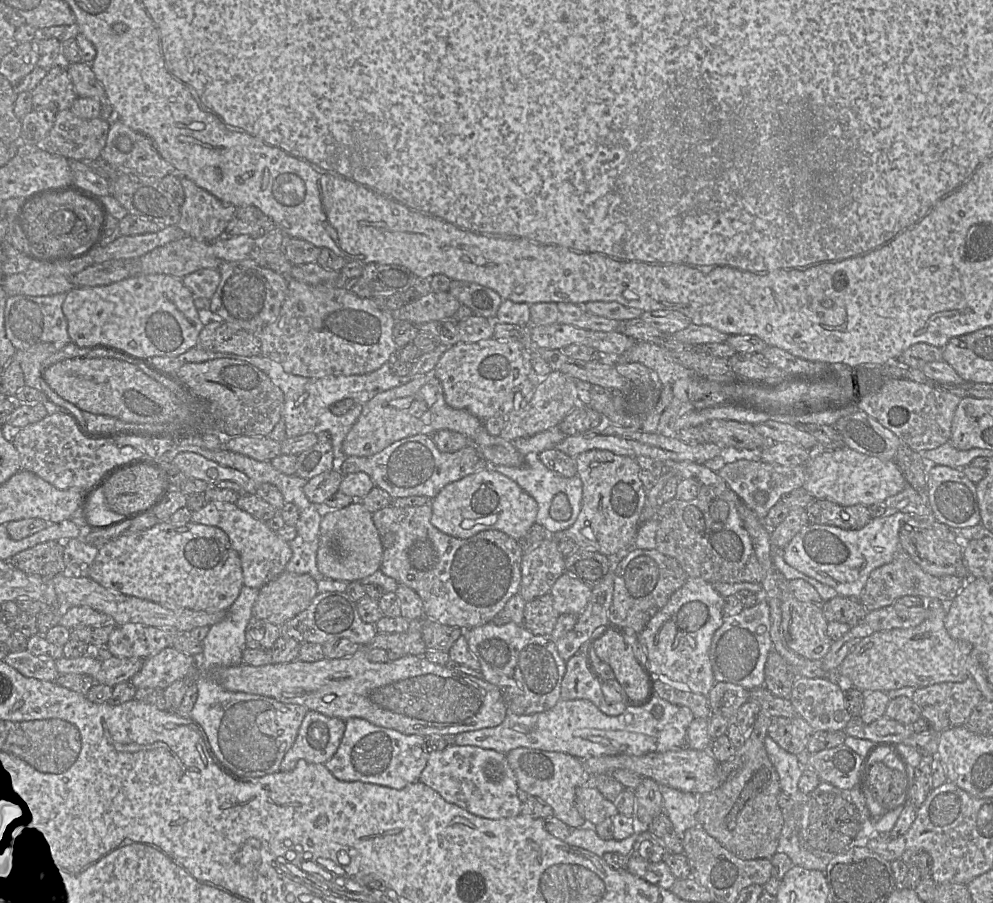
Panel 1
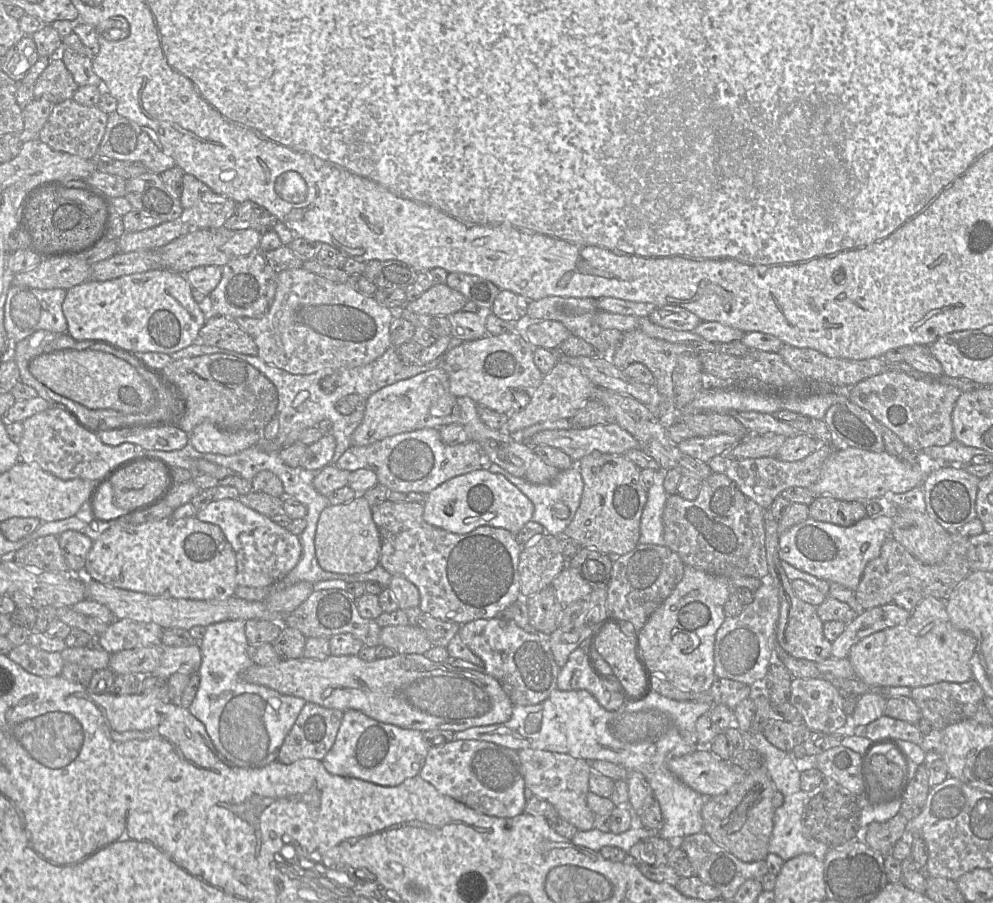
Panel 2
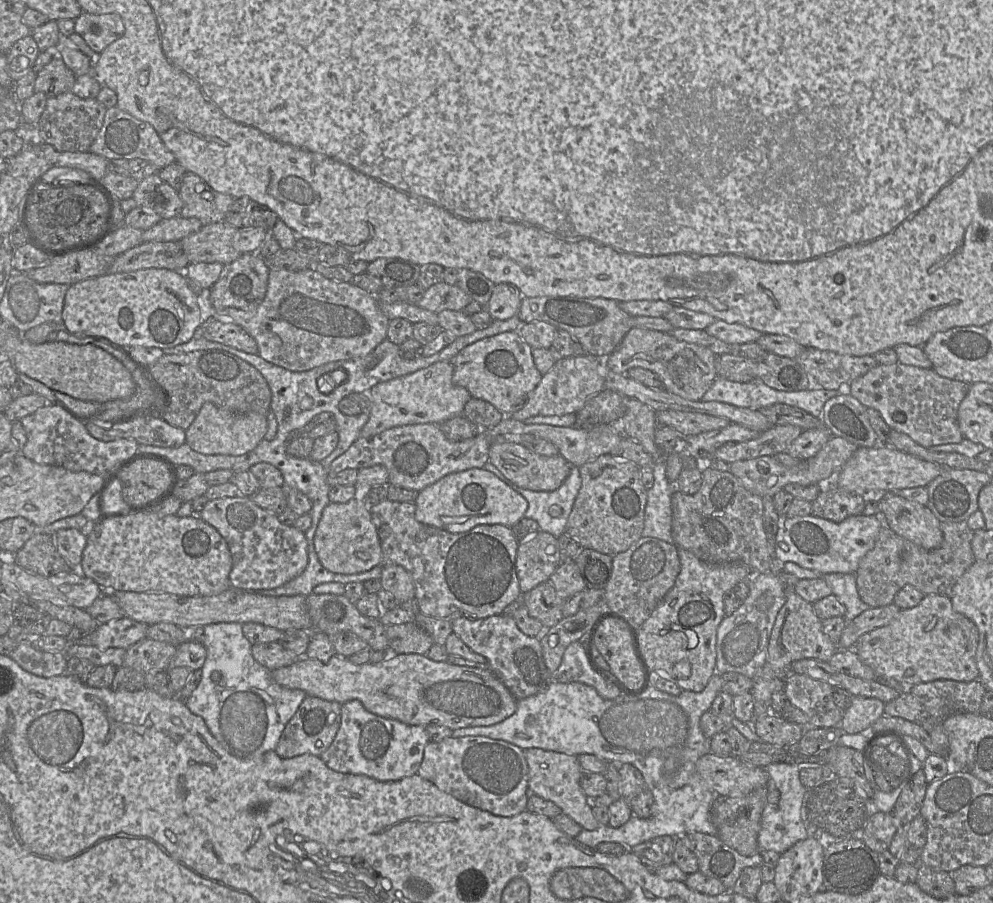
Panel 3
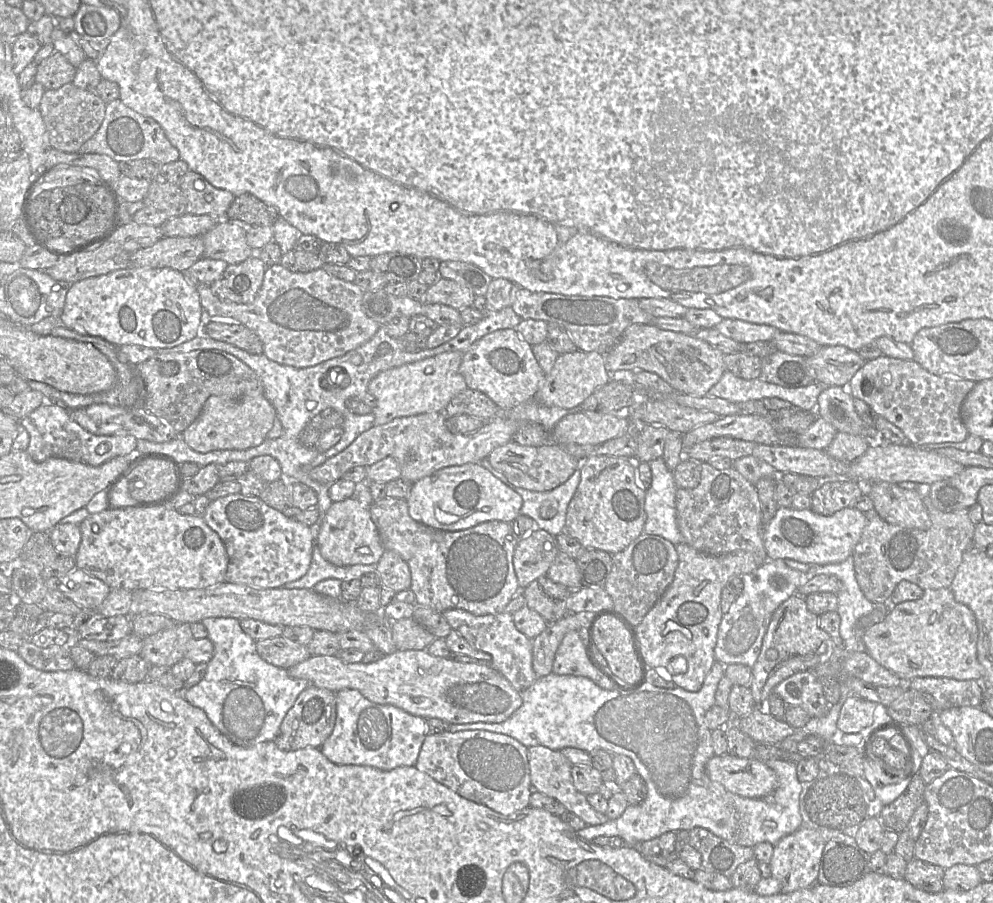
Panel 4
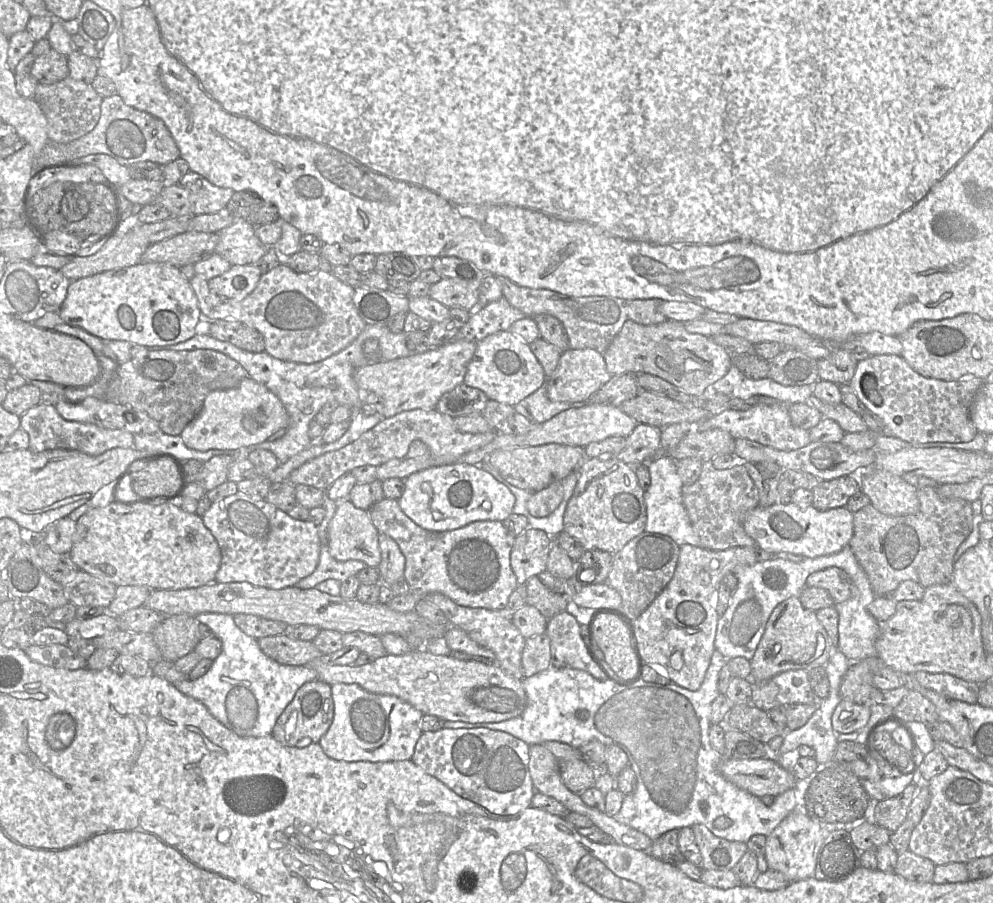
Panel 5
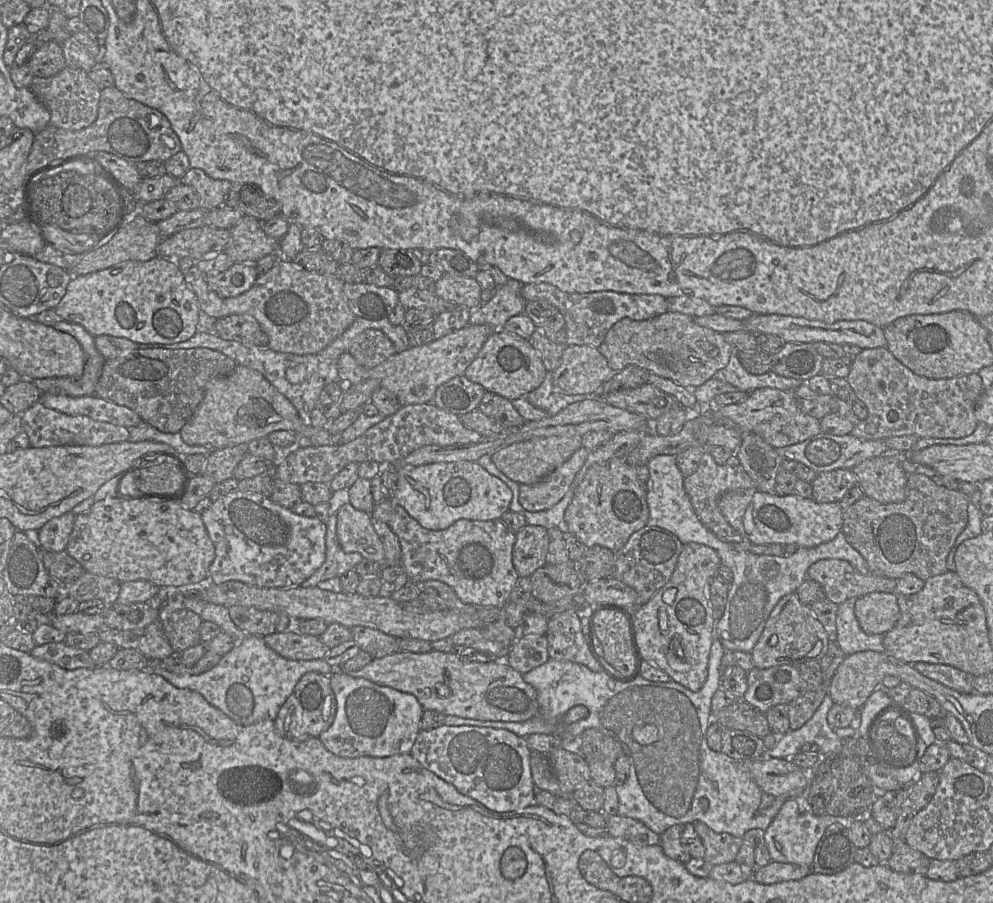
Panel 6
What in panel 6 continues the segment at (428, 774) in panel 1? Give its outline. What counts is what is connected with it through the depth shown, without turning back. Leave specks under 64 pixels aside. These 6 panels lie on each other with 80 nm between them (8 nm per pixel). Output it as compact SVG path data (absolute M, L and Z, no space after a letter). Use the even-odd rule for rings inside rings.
M443 725L420 730L409 752L423 767L495 812L535 805L536 786L525 738L506 729Z

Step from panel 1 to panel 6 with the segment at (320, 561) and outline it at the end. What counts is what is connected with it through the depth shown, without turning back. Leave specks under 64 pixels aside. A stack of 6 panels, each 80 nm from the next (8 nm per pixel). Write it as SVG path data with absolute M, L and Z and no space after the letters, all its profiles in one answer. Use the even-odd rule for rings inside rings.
M343 503L337 511L337 538L346 553L357 552L364 559L384 563L384 548L374 530L371 515Z

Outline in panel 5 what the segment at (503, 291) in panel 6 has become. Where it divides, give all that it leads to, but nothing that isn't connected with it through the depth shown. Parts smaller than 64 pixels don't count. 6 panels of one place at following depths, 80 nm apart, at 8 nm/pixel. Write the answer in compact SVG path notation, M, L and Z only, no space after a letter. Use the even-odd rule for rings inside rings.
M502 296L484 307L477 307L451 341L478 342L493 333L509 330L515 321L524 317L526 316L523 312L512 306Z

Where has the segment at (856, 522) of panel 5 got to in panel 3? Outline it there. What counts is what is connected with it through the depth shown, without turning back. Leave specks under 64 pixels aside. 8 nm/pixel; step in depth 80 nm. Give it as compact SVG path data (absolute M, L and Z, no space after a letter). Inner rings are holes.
M967 521L941 522L943 542L940 547L925 550L899 536L887 525L879 531L874 547L860 560L855 573L856 586L861 600L870 608L893 603L895 595L905 586L912 585L924 595L937 594L950 597L962 575L976 561L972 552L972 531Z

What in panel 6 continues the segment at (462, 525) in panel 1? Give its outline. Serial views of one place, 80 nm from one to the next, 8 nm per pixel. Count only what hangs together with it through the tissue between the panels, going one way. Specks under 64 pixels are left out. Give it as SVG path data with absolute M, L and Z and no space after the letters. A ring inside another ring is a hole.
M477 462L393 465L399 486L394 500L423 528L444 530L459 519L488 521L509 511L512 491Z

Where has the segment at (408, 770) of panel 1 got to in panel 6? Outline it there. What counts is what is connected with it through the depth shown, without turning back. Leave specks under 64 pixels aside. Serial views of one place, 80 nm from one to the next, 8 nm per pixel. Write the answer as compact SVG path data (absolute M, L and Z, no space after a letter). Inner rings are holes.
M334 669L330 679L337 711L333 723L318 736L329 752L343 758L359 758L389 757L411 751L424 712L415 696L350 676L342 669Z

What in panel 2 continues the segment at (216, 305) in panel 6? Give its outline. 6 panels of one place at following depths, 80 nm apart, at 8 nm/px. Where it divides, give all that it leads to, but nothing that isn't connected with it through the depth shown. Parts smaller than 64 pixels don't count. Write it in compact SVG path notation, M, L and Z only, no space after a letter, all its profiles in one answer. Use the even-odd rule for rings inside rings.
M303 268L277 274L274 300L262 316L238 317L235 322L249 334L258 348L258 357L291 374L309 375L325 369L354 368L366 365L392 346L390 325L396 313L382 306L374 296L358 292L348 283L335 283Z

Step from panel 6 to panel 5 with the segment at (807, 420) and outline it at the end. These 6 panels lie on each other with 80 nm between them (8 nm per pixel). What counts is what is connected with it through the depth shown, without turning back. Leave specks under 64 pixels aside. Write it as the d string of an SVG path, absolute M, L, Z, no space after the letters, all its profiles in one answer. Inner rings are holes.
M785 403L778 405L757 404L748 410L726 409L719 414L710 416L694 426L697 430L721 429L728 432L734 439L745 438L759 442L778 450L794 450L810 442L809 430L792 424L789 406Z

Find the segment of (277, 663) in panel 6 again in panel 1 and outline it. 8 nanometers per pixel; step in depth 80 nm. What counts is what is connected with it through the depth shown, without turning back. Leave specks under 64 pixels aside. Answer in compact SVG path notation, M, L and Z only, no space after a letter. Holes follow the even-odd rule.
M243 586L236 601L227 610L226 617L210 627L207 636L203 640L204 648L201 655L201 663L205 669L242 664L242 654L247 648L245 631L249 620L253 617L252 608L258 592L257 589ZM199 675L195 682L198 698L190 717L204 730L218 763L240 779L280 772L281 761L295 742L308 709L263 695L228 691L207 675Z

